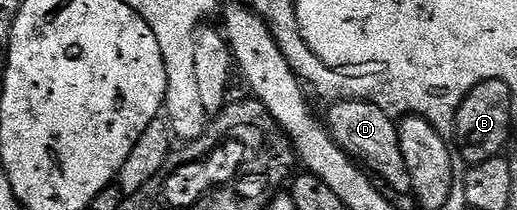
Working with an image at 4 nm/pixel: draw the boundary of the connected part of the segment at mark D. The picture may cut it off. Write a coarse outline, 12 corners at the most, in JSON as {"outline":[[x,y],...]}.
{"outline":[[337,101],[335,142],[392,194],[410,194],[392,114]]}

